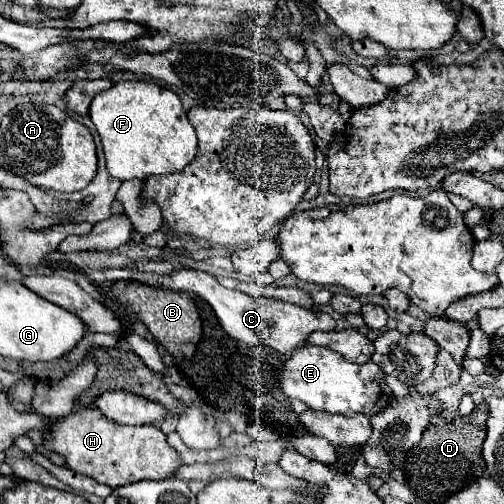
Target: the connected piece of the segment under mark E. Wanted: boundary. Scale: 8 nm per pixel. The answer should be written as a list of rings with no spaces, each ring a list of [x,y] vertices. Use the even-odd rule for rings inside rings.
[[[301,346],[285,362],[281,372],[281,388],[289,398],[305,402],[311,410],[327,414],[345,414],[353,416],[357,412],[373,416],[381,412],[391,402],[391,392],[385,392],[385,374],[373,362],[351,364],[341,354],[335,354],[329,348],[319,346]]]

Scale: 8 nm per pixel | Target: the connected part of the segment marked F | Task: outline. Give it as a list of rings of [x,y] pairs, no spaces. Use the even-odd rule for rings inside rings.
[[[117,82],[109,90],[99,92],[89,108],[91,122],[95,124],[107,158],[107,172],[117,180],[145,180],[153,174],[173,174],[183,170],[197,154],[197,136],[189,124],[179,96],[173,90],[161,88],[155,82]]]

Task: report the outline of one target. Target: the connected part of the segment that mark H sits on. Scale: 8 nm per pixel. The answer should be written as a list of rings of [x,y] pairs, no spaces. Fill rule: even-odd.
[[[83,408],[77,414],[63,416],[51,426],[45,448],[55,450],[67,458],[67,468],[77,474],[91,476],[99,484],[119,488],[139,480],[167,480],[183,464],[179,452],[167,444],[167,436],[151,424],[123,426],[107,420],[95,408]]]

